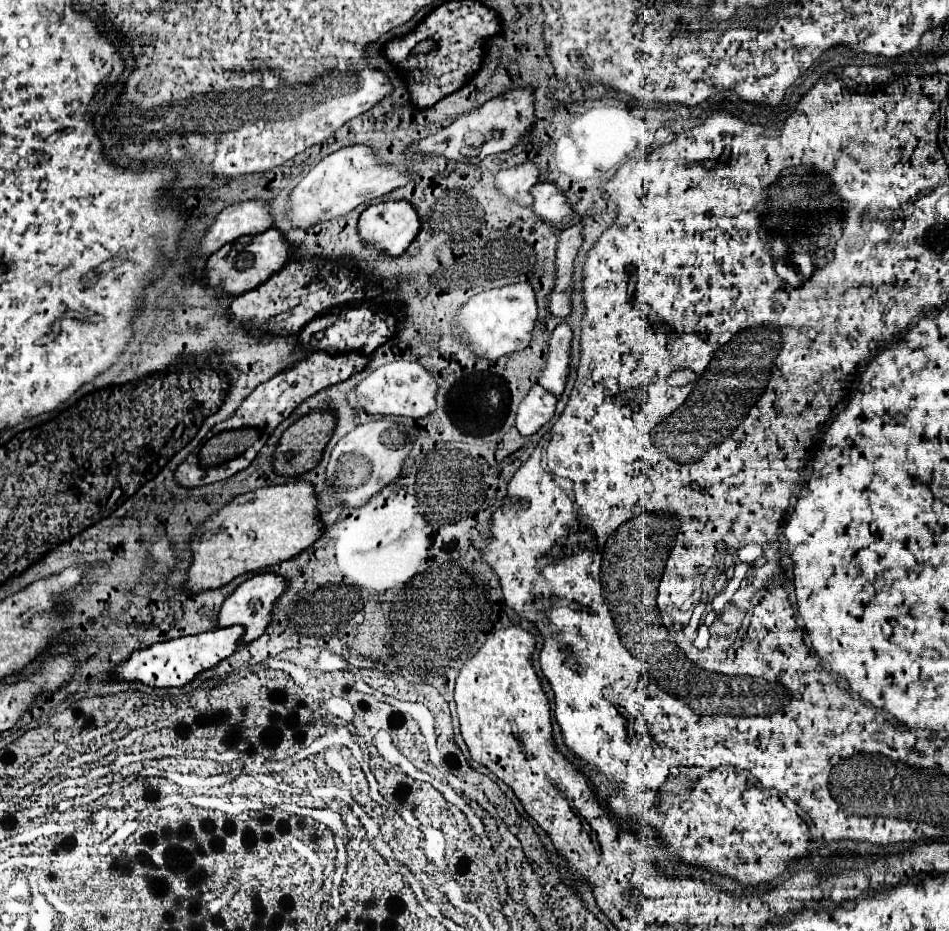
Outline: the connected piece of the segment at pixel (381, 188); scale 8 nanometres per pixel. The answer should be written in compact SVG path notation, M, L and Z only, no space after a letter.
M363 145L345 147L345 149L331 153L329 157L321 159L303 177L303 181L291 191L287 207L285 207L285 219L295 229L309 229L313 225L347 215L361 203L383 197L389 191L405 185L407 181L409 181L409 177L401 169L389 167L389 165L379 165L369 147L363 147Z

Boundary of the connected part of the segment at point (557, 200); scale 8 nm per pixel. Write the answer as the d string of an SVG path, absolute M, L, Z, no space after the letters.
M537 183L531 187L533 195L533 213L549 225L561 225L561 221L571 213L569 205L565 203L565 195L551 187L551 183Z

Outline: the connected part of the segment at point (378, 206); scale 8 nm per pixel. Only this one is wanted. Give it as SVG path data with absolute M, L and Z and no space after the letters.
M385 201L369 205L361 217L359 217L359 239L363 245L379 249L387 257L399 257L405 253L405 249L411 245L413 237L419 233L419 217L411 203L407 201Z

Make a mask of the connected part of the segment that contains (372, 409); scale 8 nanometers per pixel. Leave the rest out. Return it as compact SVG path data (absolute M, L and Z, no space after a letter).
M393 361L371 371L371 375L359 383L359 389L353 387L347 393L347 403L353 409L363 409L369 415L385 415L385 417L395 415L395 417L419 419L433 411L435 393L437 393L437 383L433 383L429 371L425 371L419 363Z

